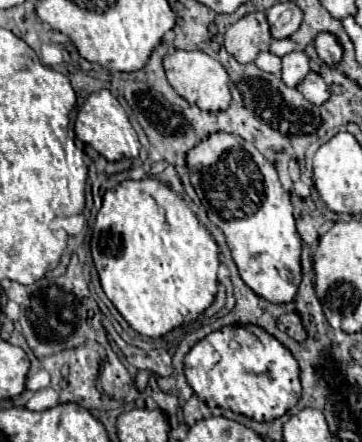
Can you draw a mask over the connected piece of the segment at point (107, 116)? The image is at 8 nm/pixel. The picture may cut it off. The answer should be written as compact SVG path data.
M98 90L86 98L86 102L82 104L82 108L76 116L74 130L76 130L78 140L90 144L106 160L122 160L122 158L136 158L138 156L138 150L140 150L138 134L132 128L124 108L116 100L116 96L112 96L110 90Z

